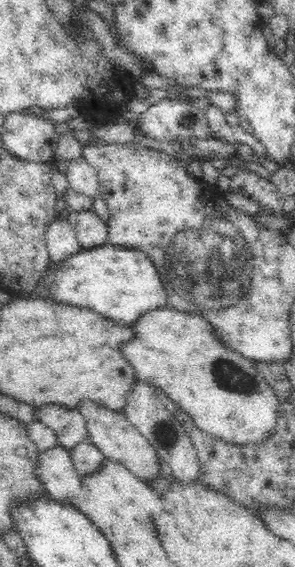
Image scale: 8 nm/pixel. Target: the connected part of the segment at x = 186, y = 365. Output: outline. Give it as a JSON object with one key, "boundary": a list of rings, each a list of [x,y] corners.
{"boundary":[[[163,307],[143,314],[143,318],[139,318],[139,322],[135,322],[135,326],[131,328],[135,332],[135,338],[122,346],[123,357],[134,367],[139,380],[176,402],[201,432],[233,445],[254,445],[274,433],[274,428],[278,425],[279,404],[275,388],[258,373],[255,362],[223,343],[222,336],[211,327],[211,323],[207,323],[199,315]]]}

